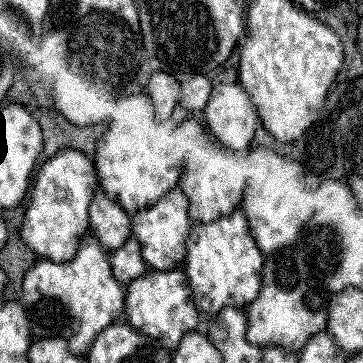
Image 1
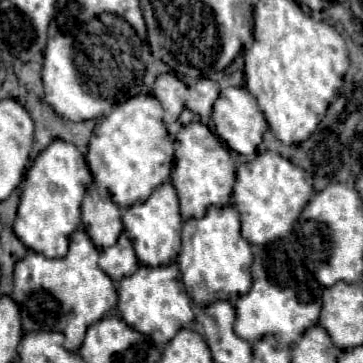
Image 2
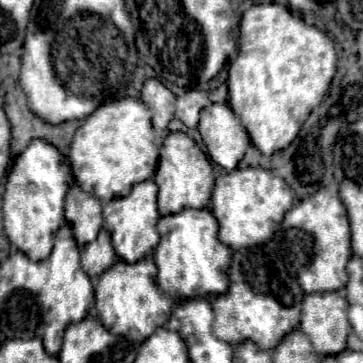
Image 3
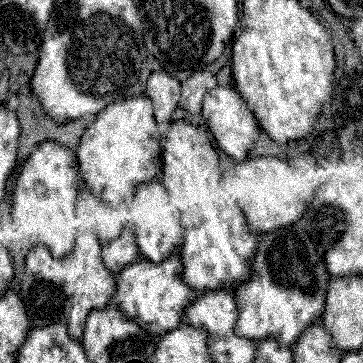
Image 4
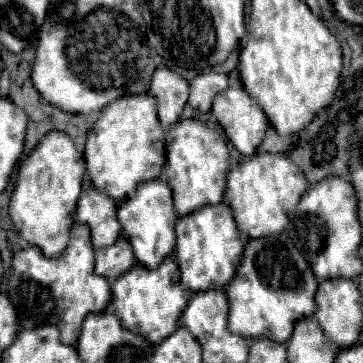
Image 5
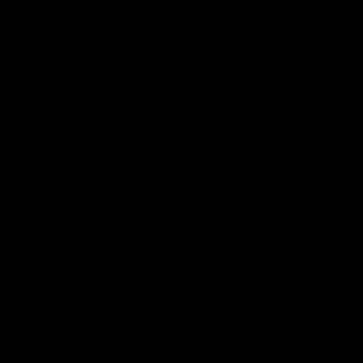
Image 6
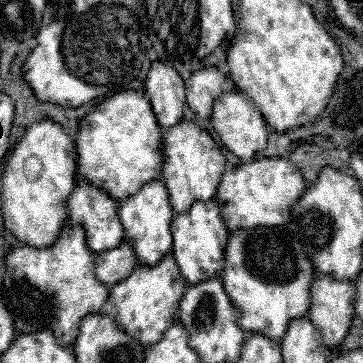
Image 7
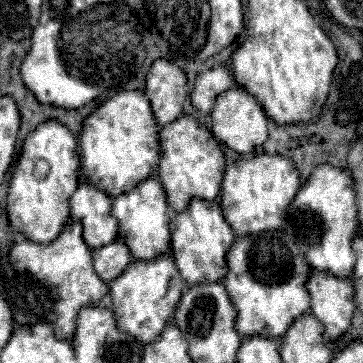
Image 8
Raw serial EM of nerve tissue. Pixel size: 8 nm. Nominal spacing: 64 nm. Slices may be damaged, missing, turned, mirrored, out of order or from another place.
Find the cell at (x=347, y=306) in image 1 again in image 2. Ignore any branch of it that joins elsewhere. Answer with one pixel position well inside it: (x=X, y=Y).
(x=344, y=315)

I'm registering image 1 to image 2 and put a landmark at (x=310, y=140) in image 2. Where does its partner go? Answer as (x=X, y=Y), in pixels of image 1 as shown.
(x=303, y=135)

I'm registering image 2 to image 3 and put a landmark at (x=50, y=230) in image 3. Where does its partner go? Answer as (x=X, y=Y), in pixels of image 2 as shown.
(x=65, y=231)

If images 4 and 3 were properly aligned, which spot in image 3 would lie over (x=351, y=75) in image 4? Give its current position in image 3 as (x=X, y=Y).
(x=346, y=82)

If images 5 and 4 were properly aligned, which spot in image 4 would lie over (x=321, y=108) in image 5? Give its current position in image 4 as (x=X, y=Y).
(x=318, y=111)

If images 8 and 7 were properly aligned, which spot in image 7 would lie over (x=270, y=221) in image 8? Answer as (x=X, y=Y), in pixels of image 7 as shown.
(x=268, y=217)

